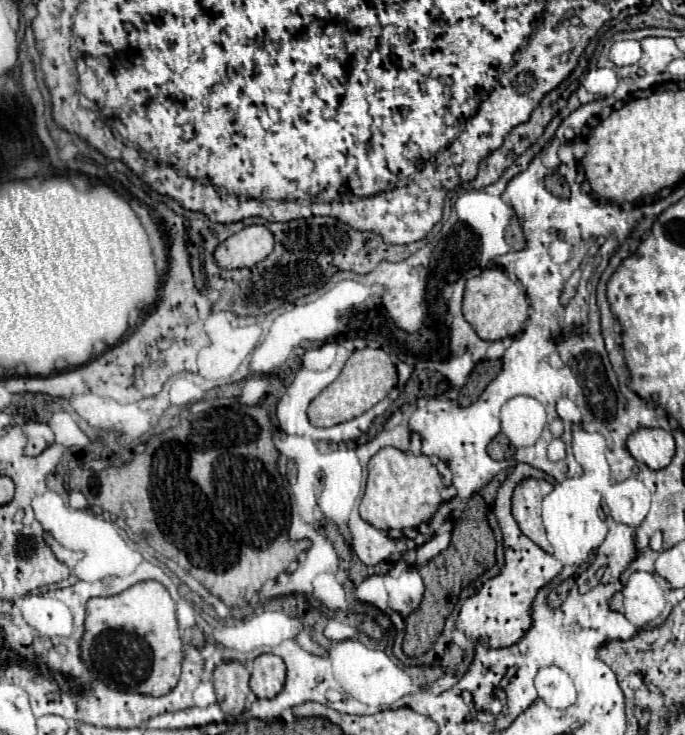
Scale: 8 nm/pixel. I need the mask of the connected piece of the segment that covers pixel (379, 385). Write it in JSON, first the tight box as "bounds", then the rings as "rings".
{"bounds":[308,348,398,426],"rings":[[[380,348],[354,350],[344,370],[340,372],[340,376],[310,402],[308,406],[310,424],[312,426],[336,426],[336,424],[348,422],[364,414],[366,410],[370,410],[374,404],[378,404],[396,384],[398,384],[396,366],[390,362],[384,350]]]}

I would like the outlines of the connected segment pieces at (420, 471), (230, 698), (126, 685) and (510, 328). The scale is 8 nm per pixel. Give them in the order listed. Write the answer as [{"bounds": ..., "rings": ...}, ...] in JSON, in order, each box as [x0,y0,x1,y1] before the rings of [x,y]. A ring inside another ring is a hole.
[{"bounds":[360,448,442,530],"rings":[[[382,448],[368,462],[368,484],[360,502],[360,516],[378,530],[406,530],[428,522],[442,504],[442,476],[428,456],[414,456],[396,448]]]},{"bounds":[214,662,250,716],"rings":[[[226,662],[214,670],[214,688],[222,712],[230,716],[244,712],[246,696],[250,692],[248,680],[250,672],[240,662]]]},{"bounds":[80,580,182,694],"rings":[[[154,580],[140,582],[116,596],[90,598],[86,602],[84,636],[80,656],[106,686],[138,694],[168,694],[178,678],[182,664],[182,638],[176,624],[176,604],[168,590]],[[106,630],[126,630],[136,636],[100,636]]]},{"bounds":[464,270,528,340],"rings":[[[484,270],[480,276],[470,278],[464,290],[464,318],[472,324],[482,340],[504,340],[522,330],[528,318],[528,302],[516,282],[500,270]]]}]

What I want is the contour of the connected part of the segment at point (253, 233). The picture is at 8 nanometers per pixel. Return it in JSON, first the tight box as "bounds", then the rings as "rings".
{"bounds":[214,226,274,270],"rings":[[[248,226],[236,234],[232,234],[228,240],[224,240],[216,252],[214,260],[218,266],[226,270],[242,268],[242,266],[254,266],[262,262],[274,248],[274,236],[264,226]]]}

